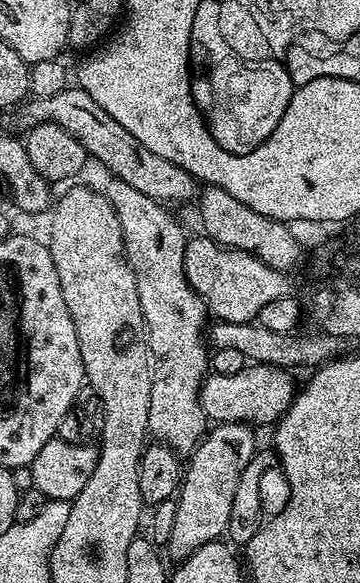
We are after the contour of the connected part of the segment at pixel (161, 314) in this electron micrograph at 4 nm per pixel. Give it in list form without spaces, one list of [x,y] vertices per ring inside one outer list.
[[[116,179],[104,188],[106,201],[114,208],[120,222],[120,234],[124,242],[124,255],[132,274],[136,278],[136,294],[140,294],[140,310],[146,319],[146,344],[150,348],[150,377],[152,394],[148,402],[148,433],[157,443],[167,444],[179,454],[189,454],[208,431],[208,421],[200,406],[199,388],[208,375],[208,344],[204,333],[208,328],[206,303],[190,288],[184,274],[184,250],[188,233],[178,225],[169,207],[156,203],[148,194],[128,186],[128,182]]]

